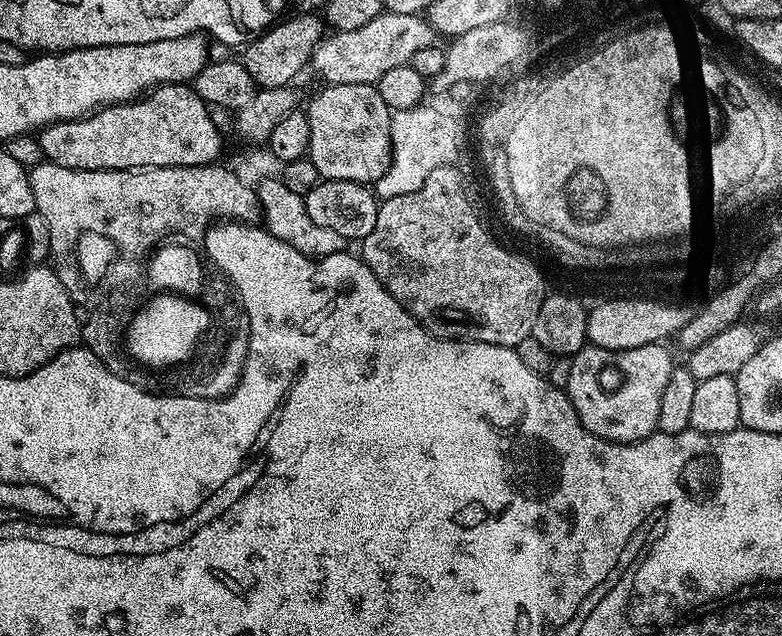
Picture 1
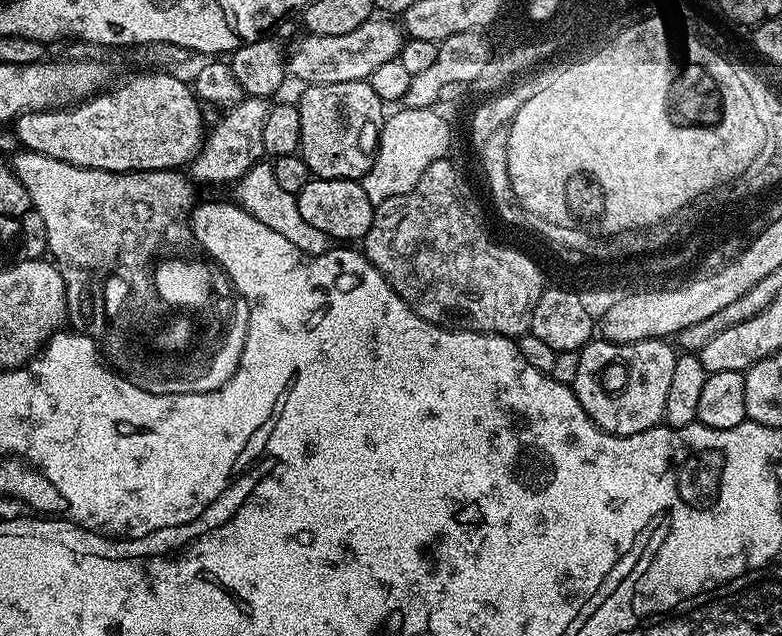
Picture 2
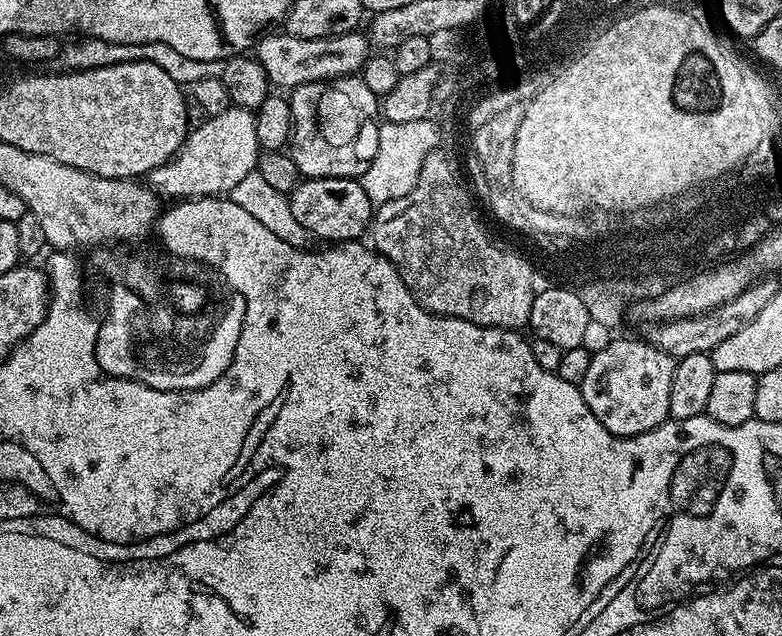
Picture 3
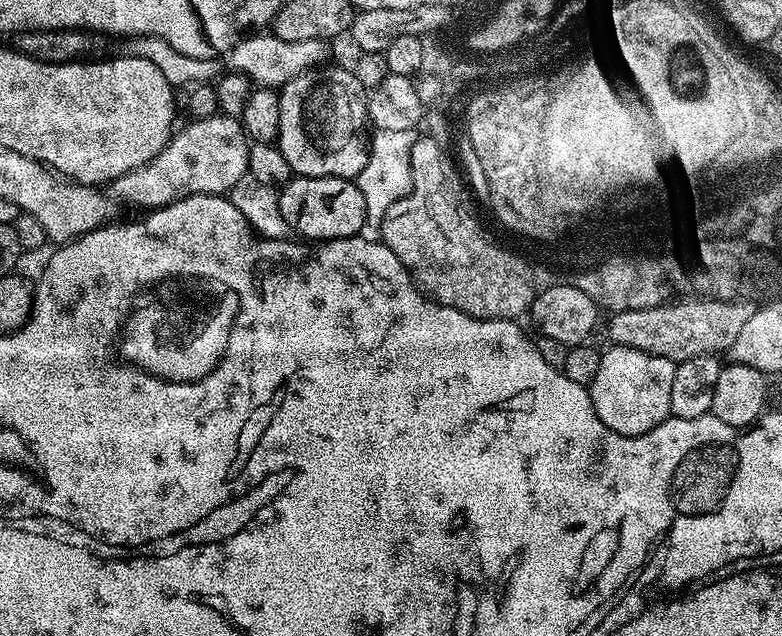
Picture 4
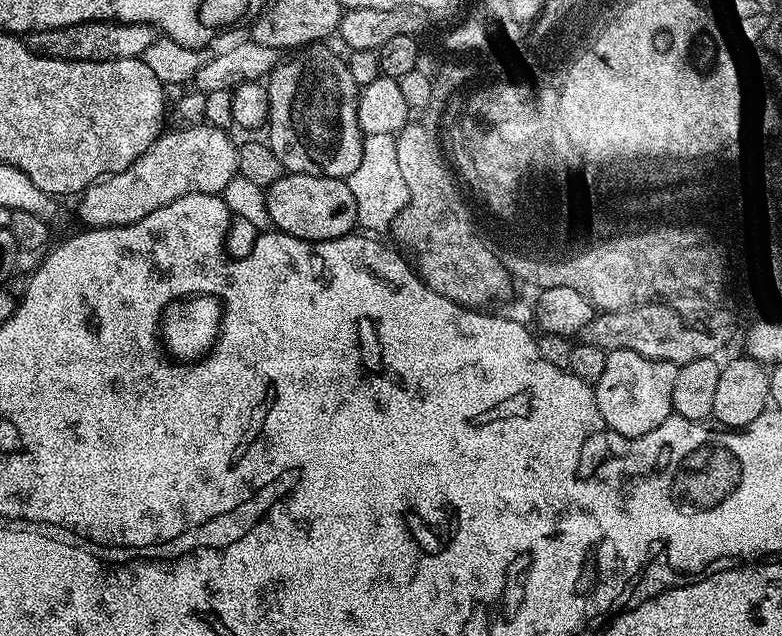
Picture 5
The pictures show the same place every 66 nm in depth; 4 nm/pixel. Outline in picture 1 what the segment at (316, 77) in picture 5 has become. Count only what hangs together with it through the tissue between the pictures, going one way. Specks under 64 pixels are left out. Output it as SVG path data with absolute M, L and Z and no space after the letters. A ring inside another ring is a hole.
M328 84L306 105L309 142L307 159L318 170L320 180L345 180L375 185L392 161L388 122L390 109L371 84Z

